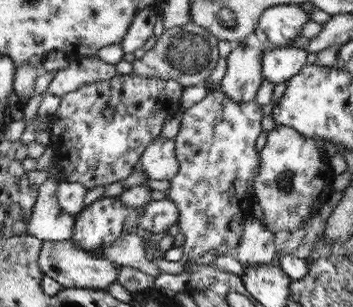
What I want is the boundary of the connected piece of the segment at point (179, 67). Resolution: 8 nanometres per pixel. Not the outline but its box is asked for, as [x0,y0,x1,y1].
[131,20,219,87]

